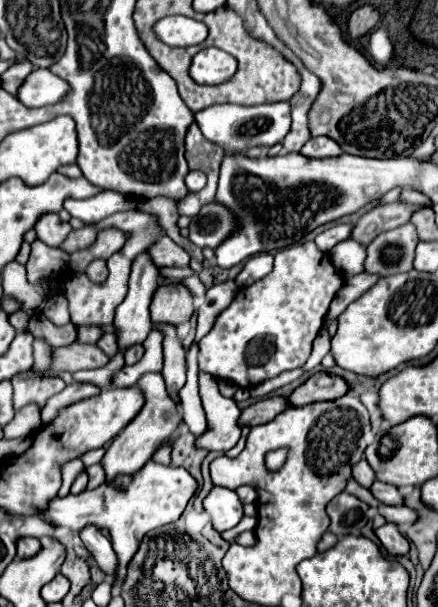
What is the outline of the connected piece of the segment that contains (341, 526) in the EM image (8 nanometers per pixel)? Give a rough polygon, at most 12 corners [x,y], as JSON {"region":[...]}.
{"region":[[346,491],[326,511],[338,537],[360,535],[368,505]]}

